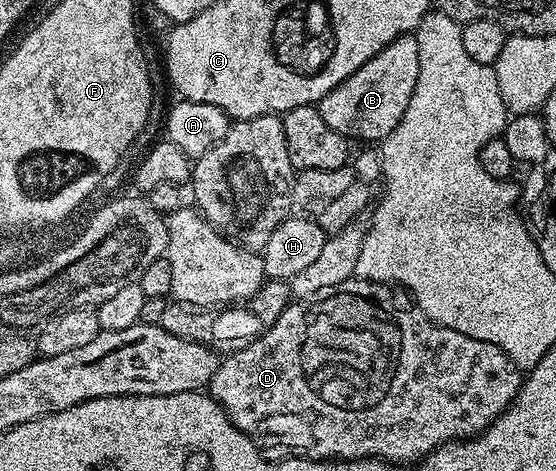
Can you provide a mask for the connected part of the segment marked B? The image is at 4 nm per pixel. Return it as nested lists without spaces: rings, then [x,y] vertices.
[[[413,35],[397,38],[393,43],[386,45],[380,53],[373,55],[369,63],[353,71],[349,79],[337,83],[333,91],[326,93],[317,102],[321,119],[325,119],[325,123],[329,123],[333,131],[337,131],[352,142],[383,142],[395,130],[397,123],[401,123],[401,115],[405,115],[405,107],[409,107],[413,87],[417,87],[418,70],[417,39]]]

